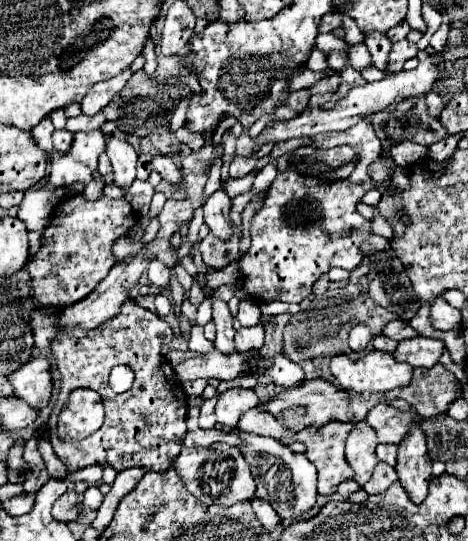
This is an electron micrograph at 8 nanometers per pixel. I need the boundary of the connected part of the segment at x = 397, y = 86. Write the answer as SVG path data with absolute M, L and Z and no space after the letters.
M424 61L420 63L416 69L412 71L398 71L398 73L390 73L386 75L382 81L378 83L366 83L364 87L354 87L342 101L336 103L336 107L332 109L306 109L302 111L298 117L294 119L288 119L288 121L272 121L272 125L264 127L264 131L252 139L248 133L242 133L238 139L236 139L236 155L242 155L242 157L252 157L262 145L266 143L282 143L282 141L288 141L288 139L294 139L294 137L314 137L314 135L320 135L320 133L328 133L328 131L346 131L350 129L352 125L356 125L360 121L360 117L364 115L372 115L380 109L384 109L386 105L392 105L400 99L406 99L410 95L420 95L420 93L428 93L434 85L434 81L440 77L438 73L438 63L440 61Z

